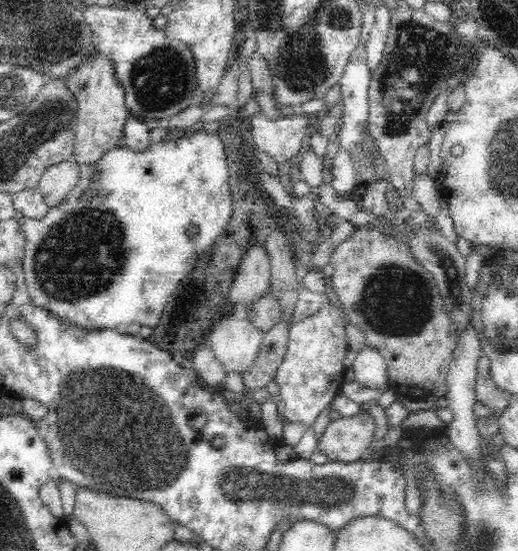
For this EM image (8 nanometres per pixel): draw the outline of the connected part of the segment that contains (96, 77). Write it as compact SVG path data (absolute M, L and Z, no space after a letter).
M98 50L88 56L80 66L78 70L68 76L66 80L66 88L70 90L70 94L78 100L78 128L76 128L76 138L74 138L74 160L84 166L84 164L96 164L106 152L110 150L116 150L118 144L124 140L124 126L126 126L126 120L130 118L130 112L126 108L126 92L124 88L120 86L120 82L116 80L116 74L112 70L112 64L108 60L106 54L100 54Z

